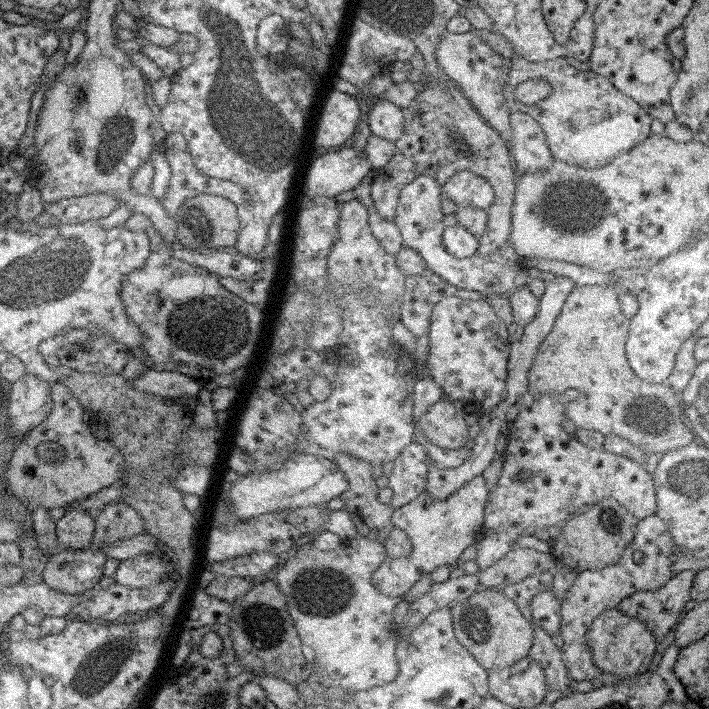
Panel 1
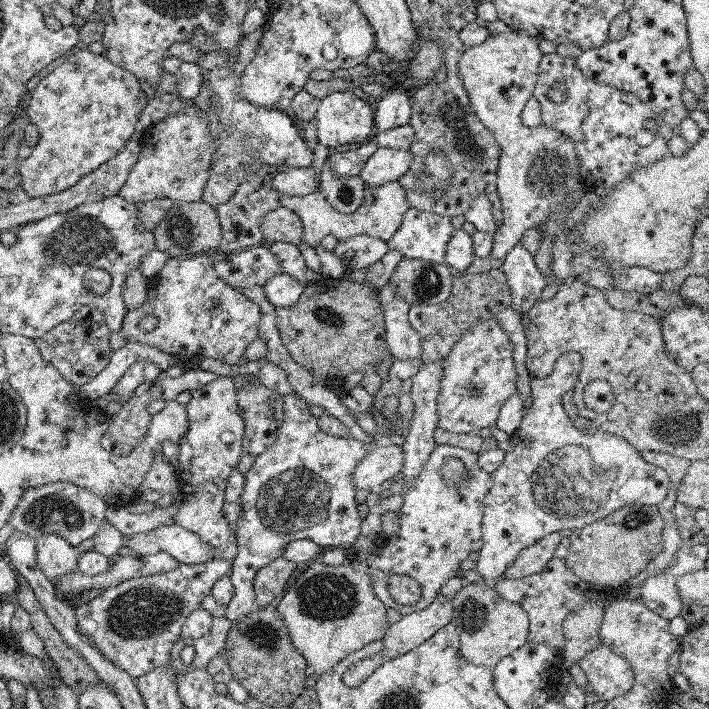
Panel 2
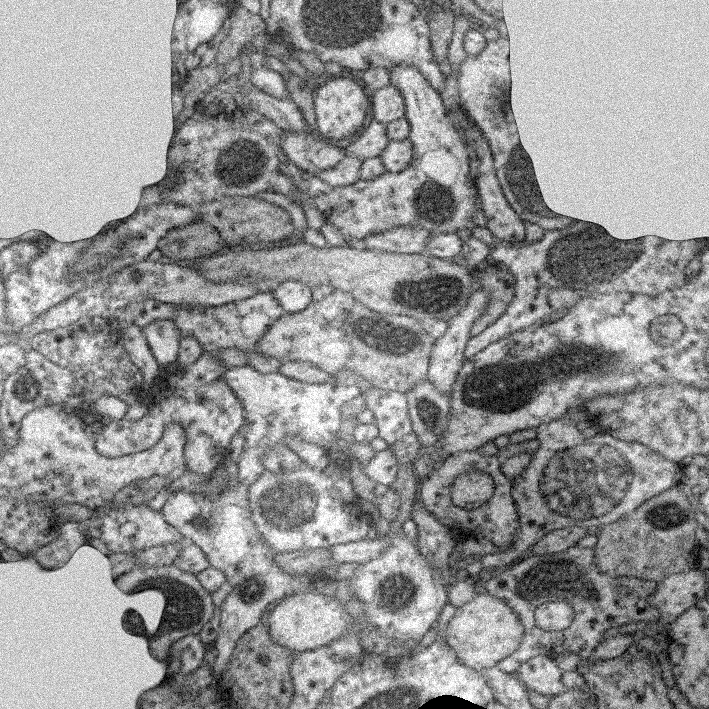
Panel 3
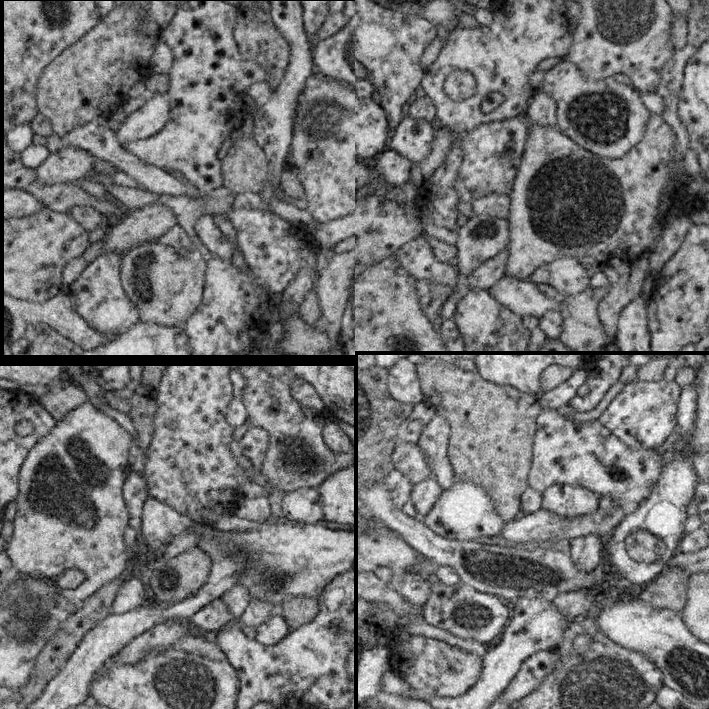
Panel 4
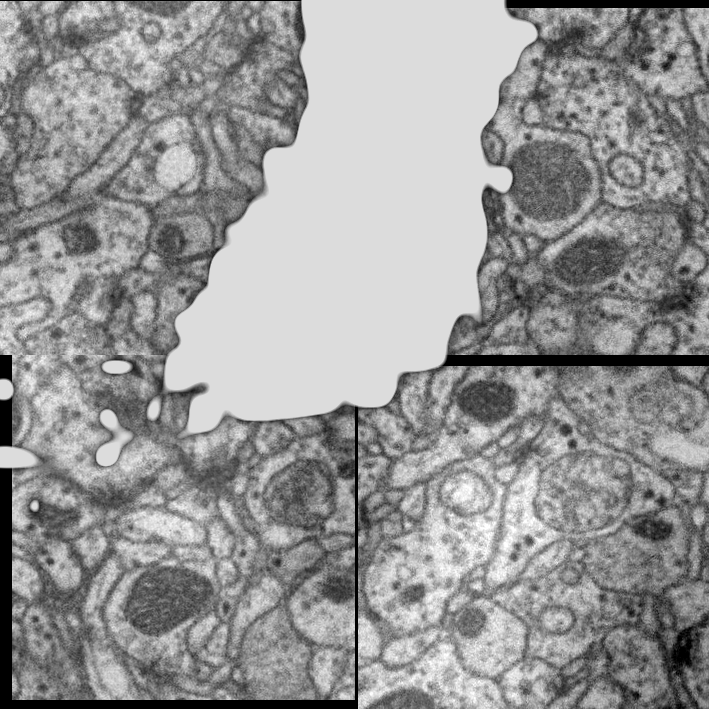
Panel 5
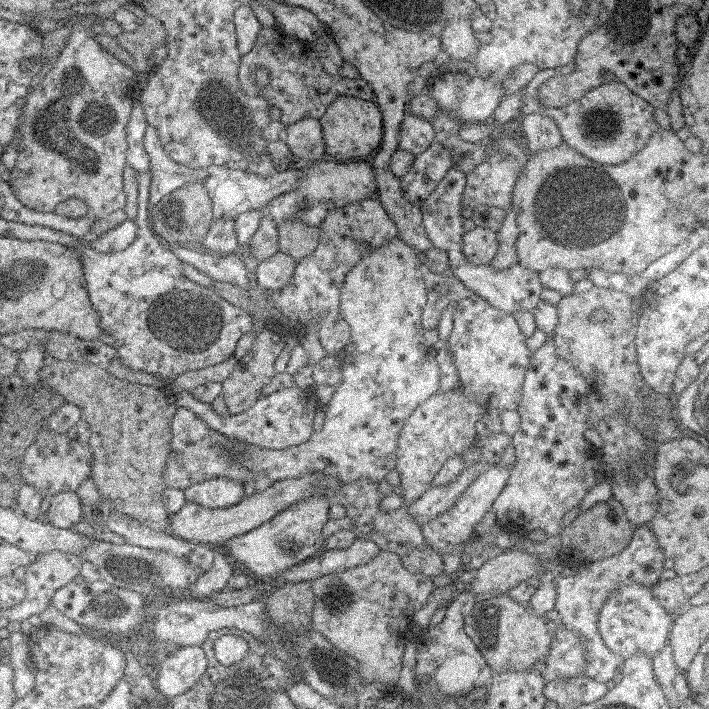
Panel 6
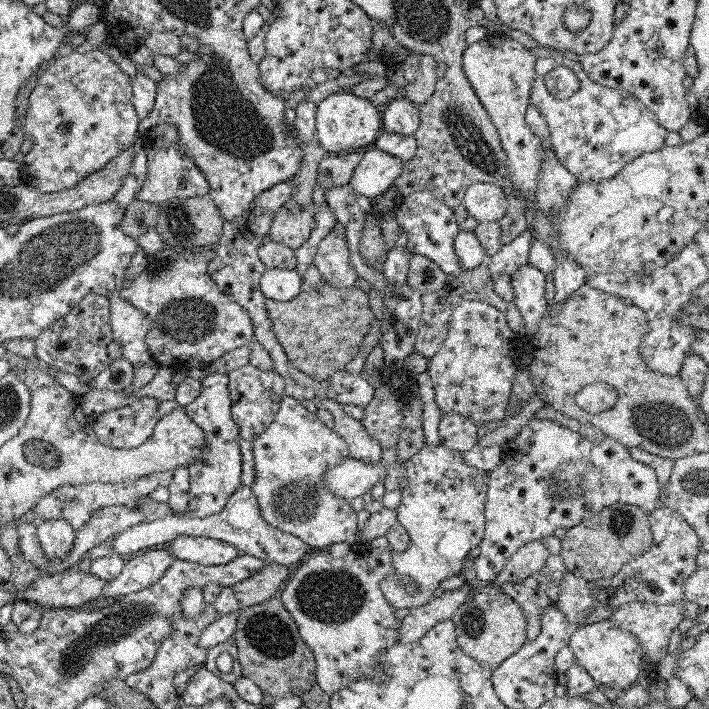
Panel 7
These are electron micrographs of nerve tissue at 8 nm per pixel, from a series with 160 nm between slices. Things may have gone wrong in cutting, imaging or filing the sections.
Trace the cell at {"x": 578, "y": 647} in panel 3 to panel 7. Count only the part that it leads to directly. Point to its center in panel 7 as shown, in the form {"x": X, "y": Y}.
{"x": 540, "y": 593}

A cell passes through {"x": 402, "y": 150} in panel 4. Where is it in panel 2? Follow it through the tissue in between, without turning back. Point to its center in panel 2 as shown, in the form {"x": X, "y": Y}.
{"x": 394, "y": 110}

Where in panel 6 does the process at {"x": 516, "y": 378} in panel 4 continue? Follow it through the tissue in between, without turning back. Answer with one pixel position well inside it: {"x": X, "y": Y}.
{"x": 166, "y": 324}

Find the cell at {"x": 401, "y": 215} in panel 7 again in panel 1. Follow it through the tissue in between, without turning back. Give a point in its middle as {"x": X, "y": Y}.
{"x": 418, "y": 218}

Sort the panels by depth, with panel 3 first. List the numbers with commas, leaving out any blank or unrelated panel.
3, 5, 2, 7, 1, 6, 4

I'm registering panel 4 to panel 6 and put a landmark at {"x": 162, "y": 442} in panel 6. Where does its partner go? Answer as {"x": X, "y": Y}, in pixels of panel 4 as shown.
{"x": 519, "y": 441}

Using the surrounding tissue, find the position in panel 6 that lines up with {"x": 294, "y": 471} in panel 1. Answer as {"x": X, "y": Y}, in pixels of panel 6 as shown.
{"x": 312, "y": 476}

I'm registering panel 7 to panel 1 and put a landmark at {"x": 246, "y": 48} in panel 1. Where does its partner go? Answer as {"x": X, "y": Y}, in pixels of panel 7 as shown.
{"x": 228, "y": 43}

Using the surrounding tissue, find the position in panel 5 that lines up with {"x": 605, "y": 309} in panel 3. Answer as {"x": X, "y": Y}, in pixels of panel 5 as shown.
{"x": 606, "y": 316}

